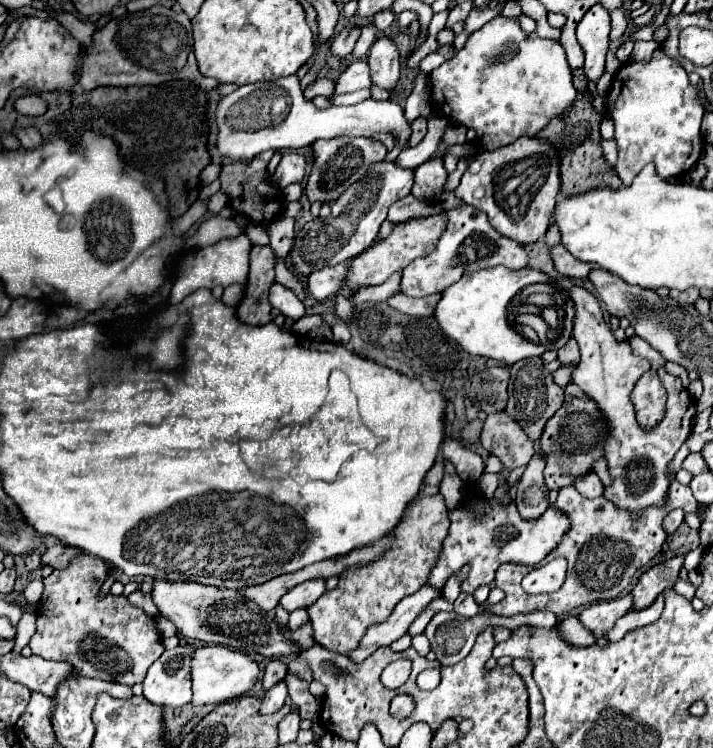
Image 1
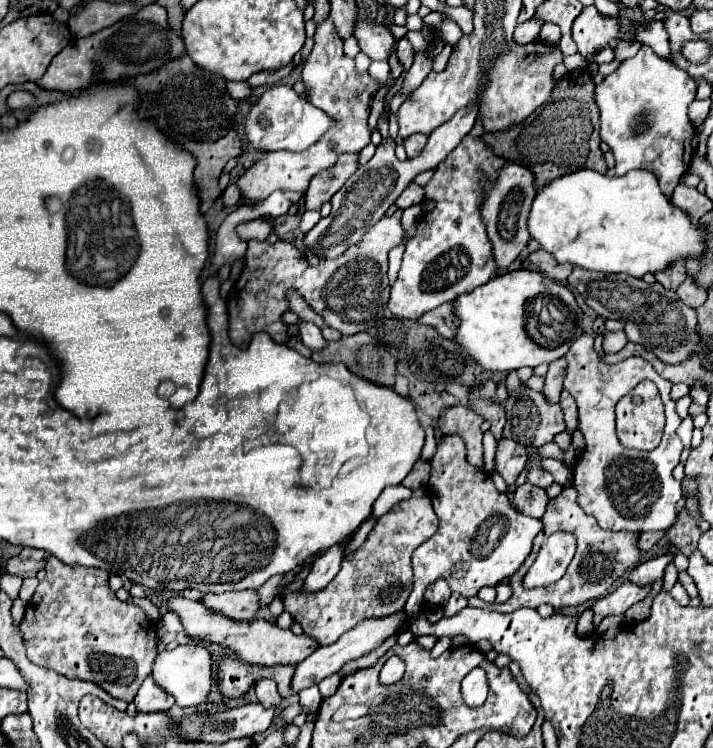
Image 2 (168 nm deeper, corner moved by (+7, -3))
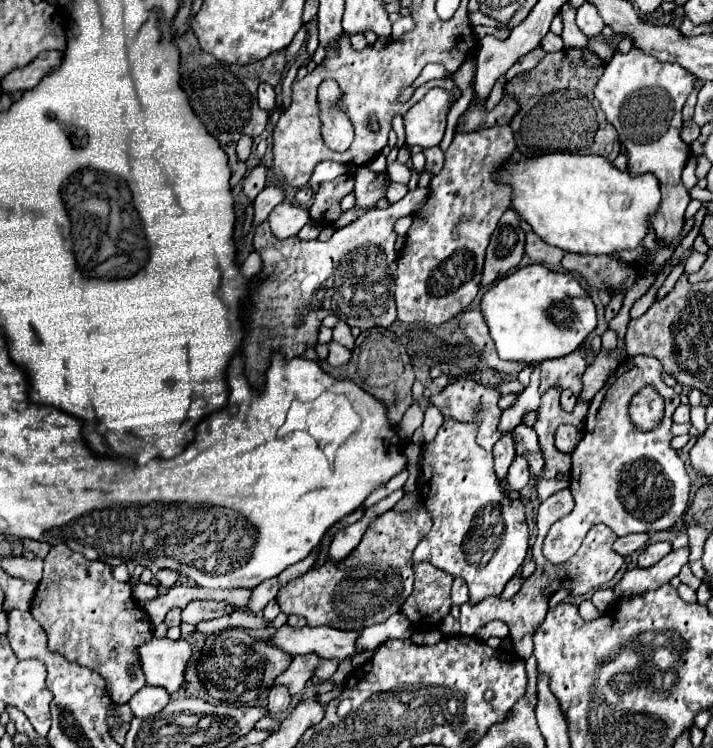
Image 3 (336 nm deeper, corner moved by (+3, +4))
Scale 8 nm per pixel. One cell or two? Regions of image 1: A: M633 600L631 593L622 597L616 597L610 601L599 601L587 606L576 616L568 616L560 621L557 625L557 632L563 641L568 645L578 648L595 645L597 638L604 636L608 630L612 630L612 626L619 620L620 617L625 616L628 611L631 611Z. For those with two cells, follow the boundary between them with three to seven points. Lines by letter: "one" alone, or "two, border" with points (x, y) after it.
A: two, border (578, 617), (577, 619), (596, 638)

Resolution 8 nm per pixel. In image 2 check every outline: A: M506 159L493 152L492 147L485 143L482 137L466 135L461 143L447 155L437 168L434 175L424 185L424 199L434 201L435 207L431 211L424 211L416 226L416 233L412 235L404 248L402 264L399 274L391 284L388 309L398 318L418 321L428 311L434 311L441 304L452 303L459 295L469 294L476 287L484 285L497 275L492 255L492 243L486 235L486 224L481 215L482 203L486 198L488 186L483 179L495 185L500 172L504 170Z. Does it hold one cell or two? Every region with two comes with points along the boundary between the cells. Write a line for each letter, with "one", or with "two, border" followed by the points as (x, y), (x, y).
A: one

